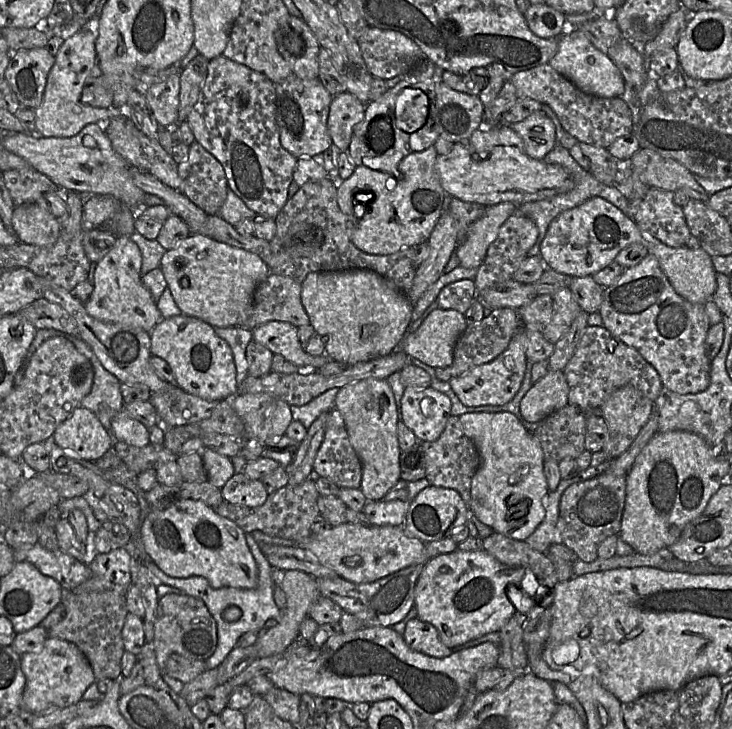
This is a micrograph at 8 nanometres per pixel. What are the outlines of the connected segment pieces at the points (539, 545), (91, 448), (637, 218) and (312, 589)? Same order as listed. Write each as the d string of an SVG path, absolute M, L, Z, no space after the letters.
M577 474L568 478L562 478L557 489L548 493L546 497L545 518L536 530L525 540L530 547L542 553L548 552L550 545L562 543L558 530L560 499L565 489L571 484L582 480Z
M79 406L55 430L55 443L66 452L74 452L80 458L96 461L112 447L112 435L104 428L97 416L87 408Z
M649 189L636 208L633 220L637 226L670 247L683 247L691 236L683 208L673 201L674 192L664 189Z
M288 570L281 573L281 587L285 593L286 606L281 611L281 618L277 624L259 636L255 643L258 659L274 656L284 652L300 635L300 625L308 617L311 606L321 596L316 578L299 571Z

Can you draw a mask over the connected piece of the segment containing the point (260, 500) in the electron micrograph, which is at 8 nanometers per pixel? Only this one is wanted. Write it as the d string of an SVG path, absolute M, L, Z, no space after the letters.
M235 473L220 490L225 501L251 508L263 505L268 497L260 480L251 479L243 473Z

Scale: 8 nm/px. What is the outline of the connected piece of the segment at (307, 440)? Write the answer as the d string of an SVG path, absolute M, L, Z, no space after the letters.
M322 413L307 429L304 440L298 444L294 460L285 468L289 475L289 485L299 485L314 476L313 463L324 437L328 416L329 413Z

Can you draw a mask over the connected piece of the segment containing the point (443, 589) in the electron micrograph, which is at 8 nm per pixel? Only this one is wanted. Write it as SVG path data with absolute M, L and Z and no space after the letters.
M484 549L456 550L428 560L415 587L417 617L432 624L449 648L485 634L500 631L527 600L540 594L540 581L532 568L511 568L501 564Z

